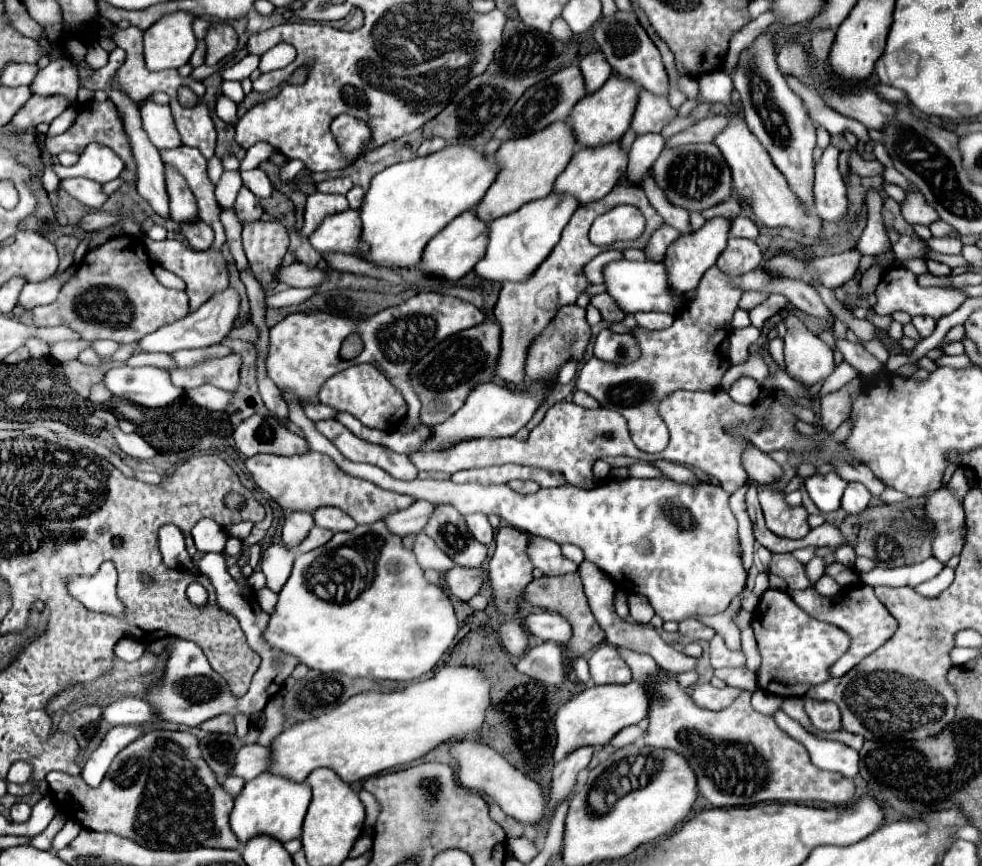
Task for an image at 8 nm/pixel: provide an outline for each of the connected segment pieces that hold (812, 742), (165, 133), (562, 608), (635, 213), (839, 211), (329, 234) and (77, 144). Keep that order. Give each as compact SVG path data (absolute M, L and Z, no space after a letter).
M781 709L775 713L775 723L789 733L793 739L797 739L799 743L805 745L805 749L811 755L811 761L819 767L819 769L827 769L827 771L835 771L841 773L845 777L855 777L857 775L857 761L859 761L859 753L851 747L847 747L841 741L833 741L833 739L825 739L819 735L811 735L809 731L803 729L803 725L799 725L799 721L787 717Z
M145 101L141 107L143 129L147 131L151 143L157 149L173 149L181 145L181 137L177 133L173 115L169 105L157 105L153 101Z
M569 573L569 575L561 575L561 577L541 577L541 579L533 579L529 583L529 587L525 589L523 597L527 601L531 601L533 605L537 607L545 607L545 609L551 609L551 611L557 611L559 615L563 615L571 627L573 627L573 637L567 645L567 655L571 659L575 657L581 657L583 653L587 653L591 647L595 647L597 643L601 643L605 639L605 633L601 631L601 627L597 625L589 605L587 605L587 597L585 597L585 591L583 591L583 581L581 577L575 573Z
M617 205L599 215L589 230L590 241L597 246L607 246L615 241L635 241L643 235L645 217L633 205Z
M825 149L821 161L815 165L815 211L825 221L841 221L847 213L847 191L837 169L839 149Z
M343 211L335 215L327 215L325 221L311 233L309 241L319 253L341 251L355 255L357 249L367 249L361 245L361 219L359 211Z
M109 99L107 101L89 101L89 105L83 105L79 111L77 111L77 117L73 125L61 133L61 135L55 135L47 141L47 149L51 155L57 155L61 151L73 151L73 153L81 153L87 143L91 141L97 141L101 145L107 145L117 153L120 158L125 161L125 169L129 171L136 170L136 163L134 161L131 143L123 129L123 119L119 117L119 109L115 107L115 103L111 103Z

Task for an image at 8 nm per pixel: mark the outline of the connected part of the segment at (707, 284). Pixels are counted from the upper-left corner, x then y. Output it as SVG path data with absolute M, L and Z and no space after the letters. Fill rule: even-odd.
M715 265L709 267L695 289L695 299L685 305L669 329L647 331L645 327L635 327L631 331L641 349L641 355L635 363L601 363L601 359L591 357L577 377L577 389L595 397L601 407L621 413L629 421L633 443L641 451L663 451L669 443L669 431L657 415L657 403L677 389L715 391L719 387L721 377L727 371L727 361L723 359L721 365L717 347L731 333L731 317L737 309L741 293L743 291L727 283L725 273L721 273Z

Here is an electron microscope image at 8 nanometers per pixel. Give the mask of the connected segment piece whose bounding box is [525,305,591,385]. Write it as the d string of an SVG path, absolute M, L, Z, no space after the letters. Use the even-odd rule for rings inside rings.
M565 305L557 311L555 319L551 321L551 325L547 325L547 329L533 341L533 345L529 347L529 355L527 355L527 367L525 367L525 373L531 381L537 381L537 383L545 383L547 381L551 383L559 369L575 359L575 361L581 361L583 355L585 355L585 347L589 343L589 337L591 337L591 329L587 325L587 319L585 319L585 309L579 307L579 305Z

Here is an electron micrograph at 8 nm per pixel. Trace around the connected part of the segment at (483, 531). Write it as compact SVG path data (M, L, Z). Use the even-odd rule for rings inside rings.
M479 513L467 515L465 521L467 521L471 533L475 535L475 539L479 539L483 545L489 545L493 541L493 527L489 525L487 515L479 515Z

